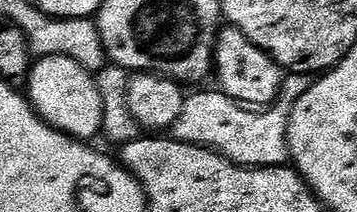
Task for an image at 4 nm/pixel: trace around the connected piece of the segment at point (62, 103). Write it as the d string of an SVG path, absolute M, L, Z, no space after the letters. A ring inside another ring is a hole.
M42 57L34 60L33 68L29 70L27 82L27 96L33 110L51 127L63 131L68 137L75 137L78 141L92 142L93 136L101 133L103 123L103 99L99 99L99 87L94 74L87 72L75 59L66 57Z

